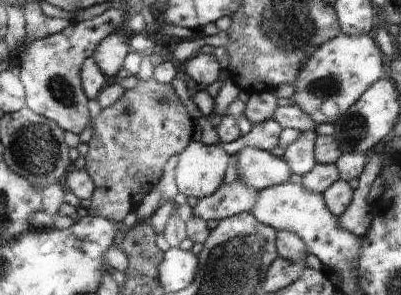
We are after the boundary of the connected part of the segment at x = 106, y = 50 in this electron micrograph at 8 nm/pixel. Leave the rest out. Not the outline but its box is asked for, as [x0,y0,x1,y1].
[92,26,128,81]

